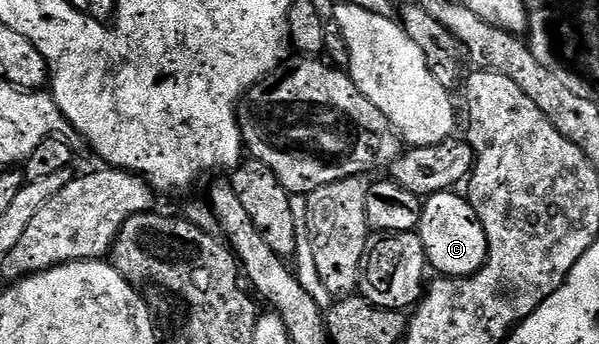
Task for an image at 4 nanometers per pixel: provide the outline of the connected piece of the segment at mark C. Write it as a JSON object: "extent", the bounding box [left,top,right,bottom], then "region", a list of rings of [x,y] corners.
{"extent":[417,192,488,278],"region":[[[458,192],[445,194],[432,194],[422,204],[422,215],[418,221],[417,234],[424,244],[427,263],[438,269],[439,275],[447,278],[466,278],[469,274],[475,274],[485,264],[488,256],[488,236],[484,232],[484,224],[476,216],[469,197],[458,195]]]}

